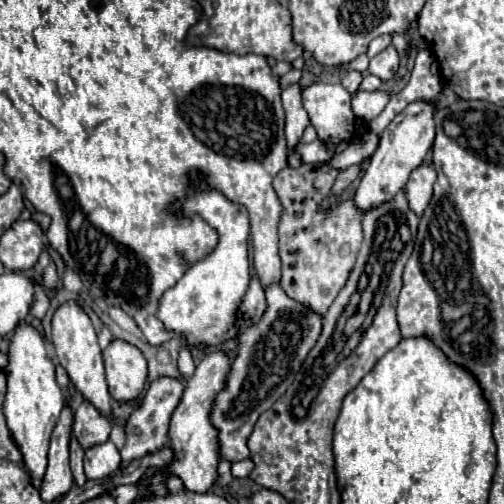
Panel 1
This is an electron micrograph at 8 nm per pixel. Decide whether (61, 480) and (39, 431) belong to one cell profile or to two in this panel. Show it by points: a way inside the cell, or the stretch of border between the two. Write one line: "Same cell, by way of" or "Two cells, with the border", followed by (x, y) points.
Two cells, with the border (39, 491), (41, 490), (48, 467), (48, 452), (52, 432), (60, 419), (64, 406), (69, 404)

